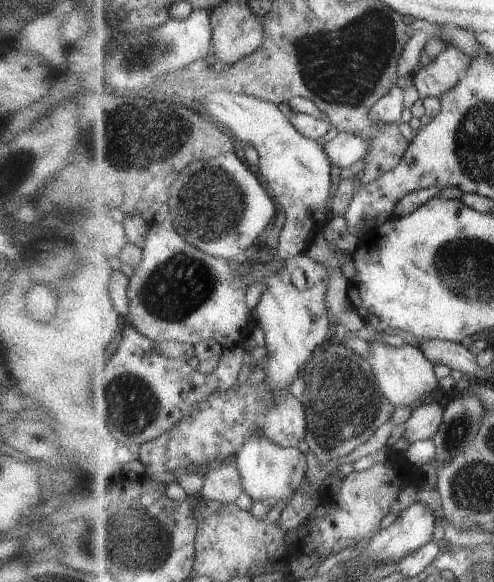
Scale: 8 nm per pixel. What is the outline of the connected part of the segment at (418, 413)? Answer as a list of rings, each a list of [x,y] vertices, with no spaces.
[[[437,401],[426,403],[422,408],[415,409],[412,417],[404,424],[404,437],[409,444],[430,439],[439,430],[443,420],[444,407]]]

